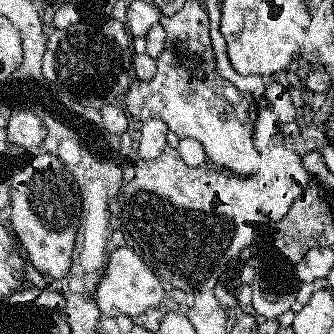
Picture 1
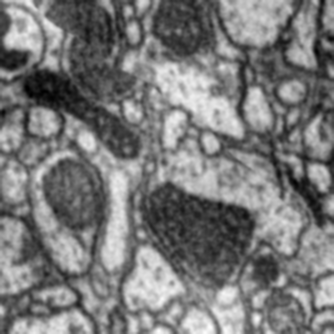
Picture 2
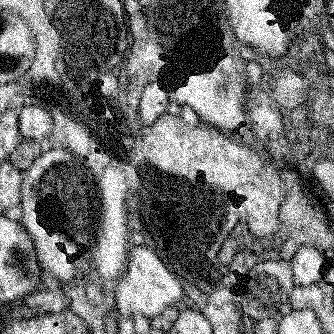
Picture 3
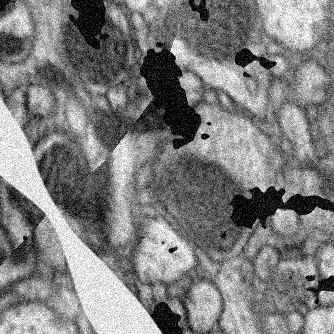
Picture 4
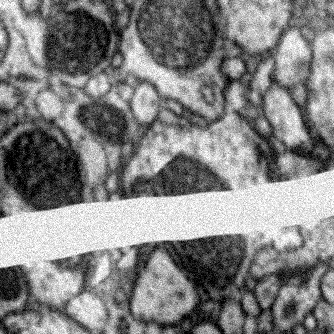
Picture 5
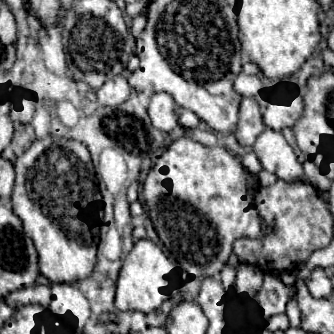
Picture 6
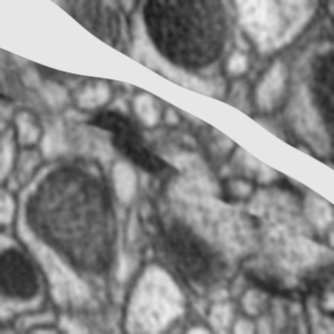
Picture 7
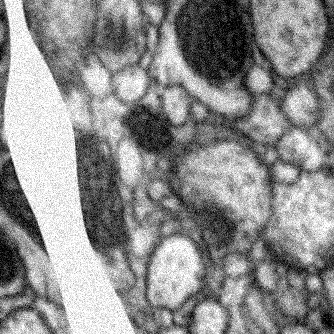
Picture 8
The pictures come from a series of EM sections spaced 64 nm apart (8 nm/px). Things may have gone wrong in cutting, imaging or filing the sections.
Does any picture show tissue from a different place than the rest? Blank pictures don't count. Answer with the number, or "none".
none

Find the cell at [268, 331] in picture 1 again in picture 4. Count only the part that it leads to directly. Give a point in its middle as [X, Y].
[295, 319]

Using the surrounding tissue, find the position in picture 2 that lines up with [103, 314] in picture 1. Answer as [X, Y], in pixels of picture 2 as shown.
[122, 307]

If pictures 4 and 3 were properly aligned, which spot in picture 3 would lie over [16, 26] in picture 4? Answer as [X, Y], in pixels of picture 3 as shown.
[13, 44]

